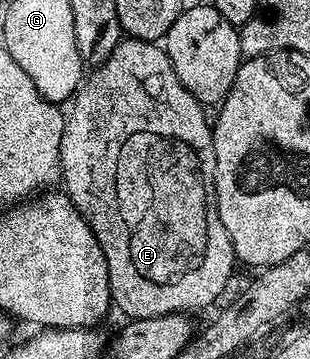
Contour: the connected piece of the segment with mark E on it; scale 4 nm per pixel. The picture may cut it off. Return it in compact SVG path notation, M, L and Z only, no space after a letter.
M126 37L107 56L105 63L96 67L93 74L84 79L71 99L71 105L65 114L65 127L61 141L61 182L64 193L69 195L75 208L87 220L95 240L99 240L99 248L103 248L103 256L107 260L109 273L109 297L112 305L117 306L129 320L138 318L154 318L168 314L189 314L193 310L201 310L209 306L225 290L229 277L233 274L235 259L231 236L227 236L227 228L223 228L223 220L219 220L217 209L211 209L213 194L213 173L215 172L215 148L213 147L213 128L210 119L205 119L206 107L198 102L187 88L175 76L175 68L165 55L164 49L156 42L144 42L138 38Z

